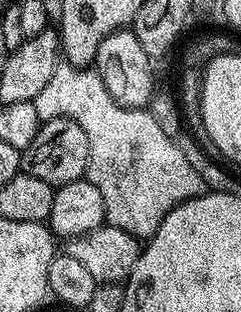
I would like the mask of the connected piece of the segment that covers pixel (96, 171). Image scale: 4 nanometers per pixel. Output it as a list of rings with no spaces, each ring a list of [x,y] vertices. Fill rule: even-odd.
[[[67,60],[61,61],[60,67],[54,72],[54,76],[50,76],[50,84],[46,84],[46,88],[42,88],[42,92],[38,92],[38,96],[32,103],[34,108],[38,108],[38,116],[42,120],[49,118],[73,118],[75,122],[82,124],[82,132],[86,132],[86,140],[90,140],[90,160],[88,161],[86,178],[87,181],[94,184],[94,188],[98,188],[98,192],[102,192],[104,220],[107,225],[117,226],[126,232],[130,232],[136,238],[147,240],[158,232],[162,220],[174,207],[181,206],[183,202],[188,202],[191,198],[199,198],[201,194],[205,193],[206,187],[202,177],[194,170],[193,165],[186,160],[182,148],[174,140],[170,140],[170,136],[166,136],[166,132],[162,132],[162,128],[158,128],[158,120],[154,120],[151,109],[131,110],[122,104],[118,104],[118,100],[114,100],[114,96],[110,96],[110,92],[106,92],[106,84],[102,84],[102,76],[97,74],[95,69],[74,66]]]

